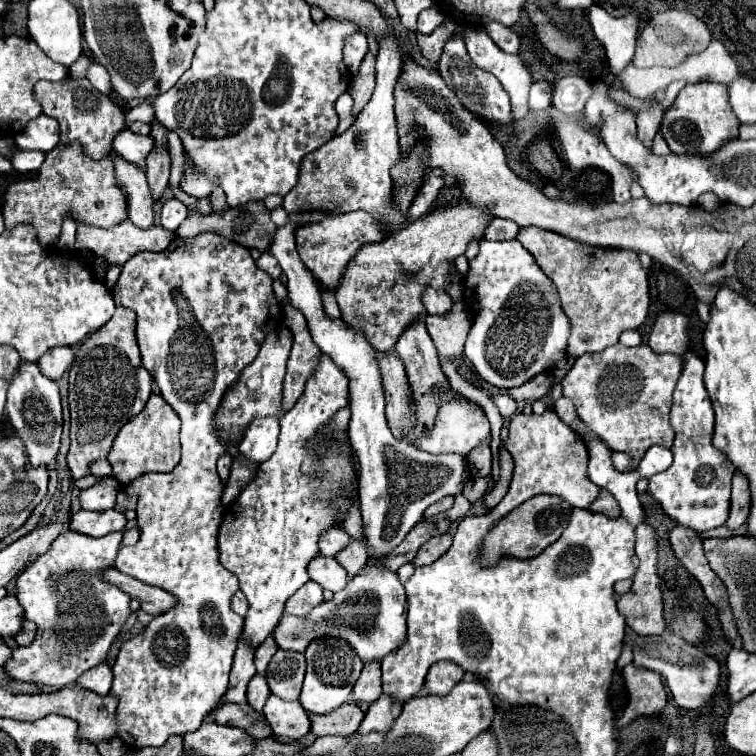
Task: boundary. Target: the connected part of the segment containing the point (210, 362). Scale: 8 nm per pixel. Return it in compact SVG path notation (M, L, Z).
M213 232L197 234L193 238L175 238L165 252L135 254L121 270L113 288L117 306L131 308L137 314L137 344L141 350L141 364L161 388L161 396L181 418L181 462L167 474L149 472L129 482L123 492L137 496L137 526L141 538L135 546L121 546L115 568L145 584L169 590L177 598L177 606L153 618L147 628L125 640L115 664L111 692L119 698L119 730L121 738L129 738L133 748L163 746L171 734L195 732L207 712L221 700L227 690L237 638L243 628L243 618L231 610L231 598L239 590L237 576L225 570L219 562L217 530L223 518L221 492L223 484L215 462L227 452L215 436L213 412L219 406L225 390L237 382L241 370L251 364L269 332L279 328L283 318L281 306L275 304L271 278L255 266L249 250Z

